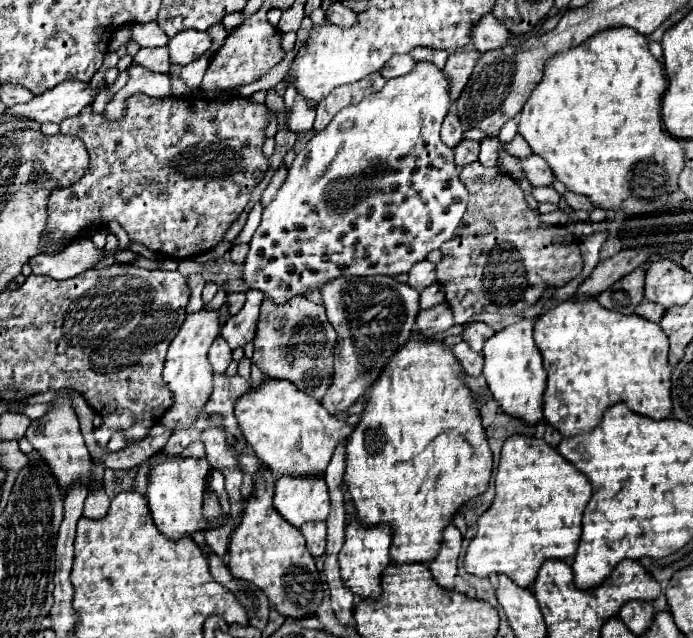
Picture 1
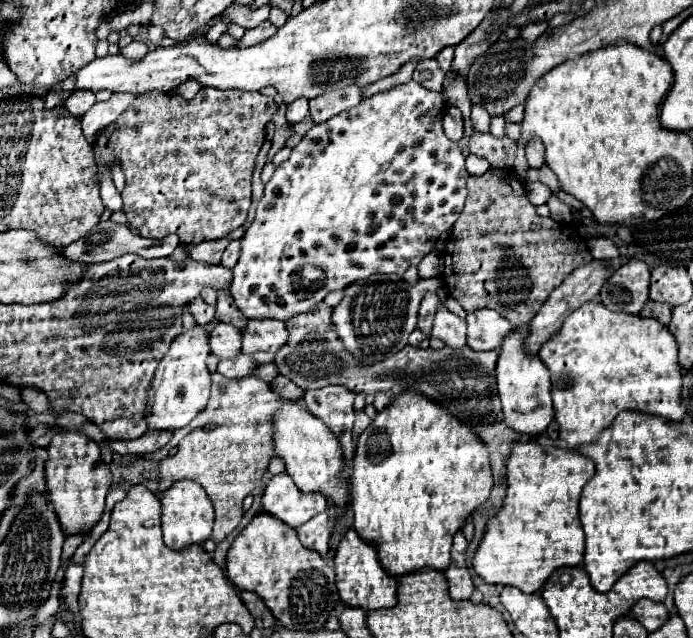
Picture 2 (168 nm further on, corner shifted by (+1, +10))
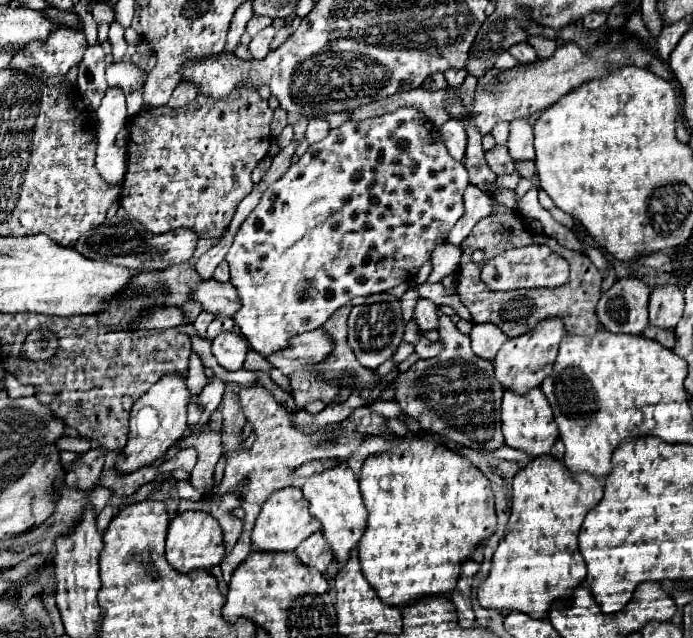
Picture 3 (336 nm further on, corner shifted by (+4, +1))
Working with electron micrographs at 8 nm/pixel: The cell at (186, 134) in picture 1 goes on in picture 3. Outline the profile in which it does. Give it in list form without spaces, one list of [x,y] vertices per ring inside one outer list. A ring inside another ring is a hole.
[[[236,89],[228,99],[218,101],[198,95],[192,105],[180,109],[142,109],[128,123],[128,173],[122,183],[122,207],[154,235],[174,231],[176,227],[192,227],[198,239],[220,239],[238,203],[254,187],[250,173],[268,155],[270,121],[272,109],[254,89]]]

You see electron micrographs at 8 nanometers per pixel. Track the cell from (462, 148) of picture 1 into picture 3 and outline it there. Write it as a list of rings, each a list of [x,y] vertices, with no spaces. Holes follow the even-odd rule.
[[[496,145],[494,149],[486,151],[486,161],[488,161],[488,167],[496,175],[504,175],[504,173],[512,173],[514,171],[514,159],[508,155],[506,147]]]

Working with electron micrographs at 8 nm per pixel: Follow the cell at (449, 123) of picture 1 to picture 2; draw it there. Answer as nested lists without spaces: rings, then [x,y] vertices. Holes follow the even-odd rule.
[[[455,106],[447,108],[443,116],[443,128],[445,128],[447,138],[451,138],[453,142],[459,142],[463,138],[463,116]]]

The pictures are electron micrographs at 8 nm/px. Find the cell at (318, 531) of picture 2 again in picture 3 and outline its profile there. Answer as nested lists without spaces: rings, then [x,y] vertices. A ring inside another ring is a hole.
[[[316,531],[308,539],[304,539],[304,543],[300,543],[300,547],[296,547],[296,555],[300,557],[300,561],[304,565],[316,567],[322,573],[326,571],[328,563],[332,561],[332,551],[320,531]]]

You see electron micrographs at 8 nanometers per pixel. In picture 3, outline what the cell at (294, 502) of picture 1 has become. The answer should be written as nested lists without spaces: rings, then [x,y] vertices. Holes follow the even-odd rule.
[[[284,487],[268,497],[252,529],[252,543],[260,551],[294,551],[308,535],[320,531],[320,521],[308,513],[308,505],[302,499],[298,487]]]

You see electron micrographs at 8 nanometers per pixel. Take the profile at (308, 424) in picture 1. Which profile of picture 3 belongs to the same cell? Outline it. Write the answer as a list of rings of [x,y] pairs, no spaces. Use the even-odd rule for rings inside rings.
[[[338,463],[332,469],[316,473],[306,479],[300,487],[302,495],[308,503],[308,511],[322,523],[322,533],[332,547],[332,553],[340,563],[348,561],[350,549],[358,545],[364,529],[366,529],[366,507],[362,503],[362,495],[358,489],[358,479],[354,471],[346,463]]]

